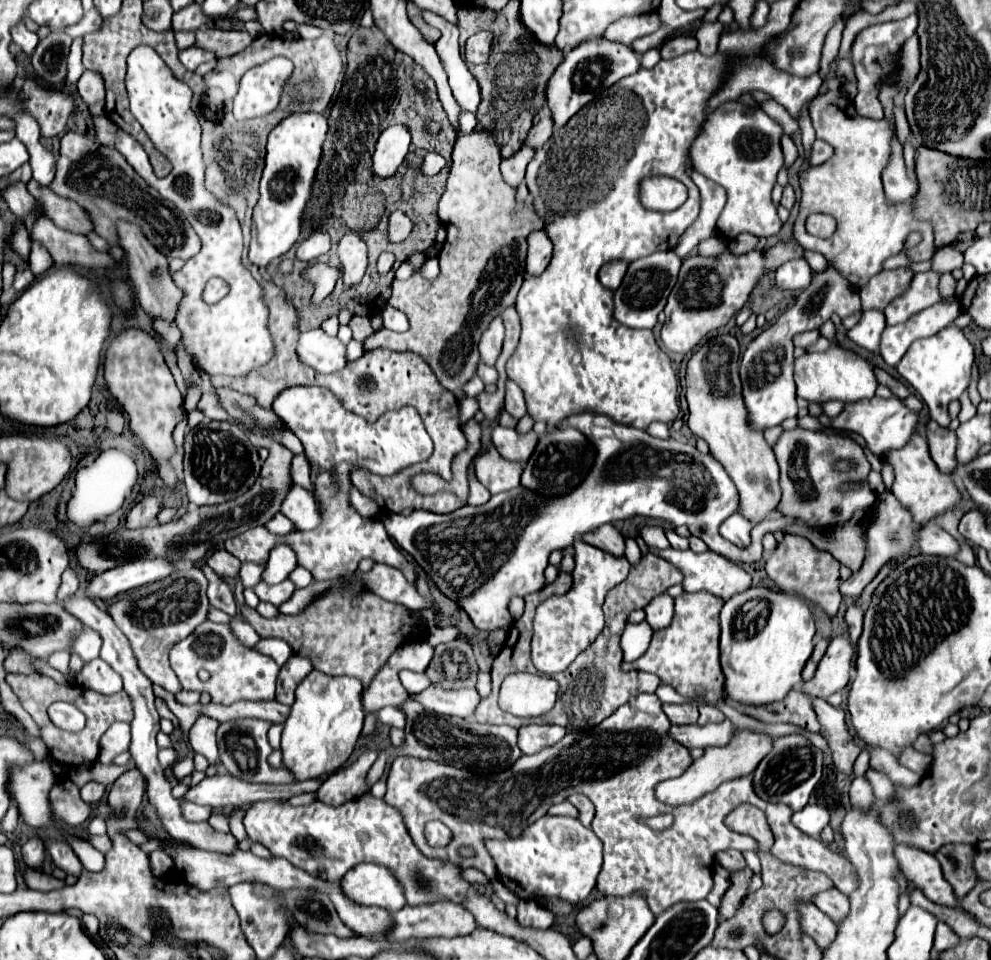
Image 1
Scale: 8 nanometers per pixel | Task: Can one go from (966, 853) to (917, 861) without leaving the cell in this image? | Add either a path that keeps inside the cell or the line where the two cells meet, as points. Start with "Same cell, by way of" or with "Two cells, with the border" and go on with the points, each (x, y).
Two cells, with the border (935, 855), (940, 862), (945, 880), (951, 884), (960, 901)

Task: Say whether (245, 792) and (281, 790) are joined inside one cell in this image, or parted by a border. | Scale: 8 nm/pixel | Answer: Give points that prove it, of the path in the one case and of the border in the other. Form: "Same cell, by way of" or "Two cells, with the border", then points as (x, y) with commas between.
Same cell, by way of (251, 794)

